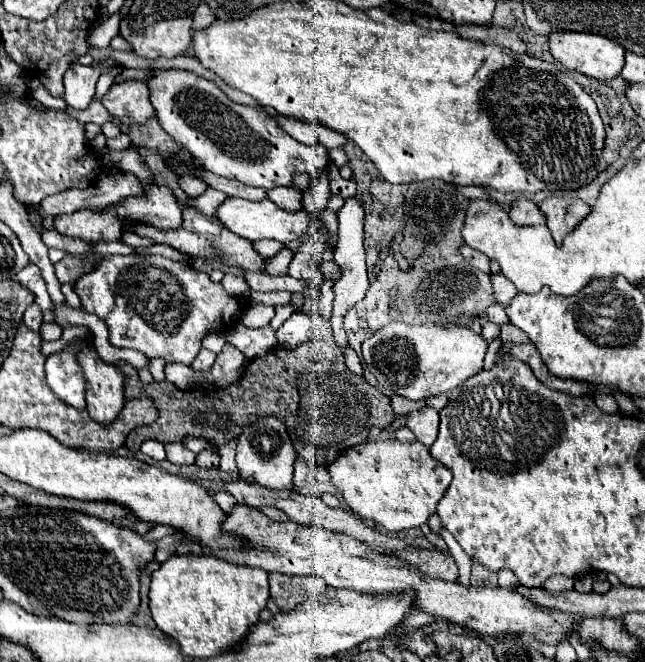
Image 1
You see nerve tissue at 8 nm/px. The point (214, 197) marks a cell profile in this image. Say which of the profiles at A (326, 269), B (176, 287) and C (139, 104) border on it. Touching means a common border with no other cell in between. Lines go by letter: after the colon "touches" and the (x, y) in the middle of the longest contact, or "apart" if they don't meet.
A: apart
B: apart
C: apart

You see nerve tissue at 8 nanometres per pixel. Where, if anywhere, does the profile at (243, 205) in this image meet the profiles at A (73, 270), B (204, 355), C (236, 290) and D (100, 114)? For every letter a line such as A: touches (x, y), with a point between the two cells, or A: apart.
A: apart
B: apart
C: apart
D: apart

